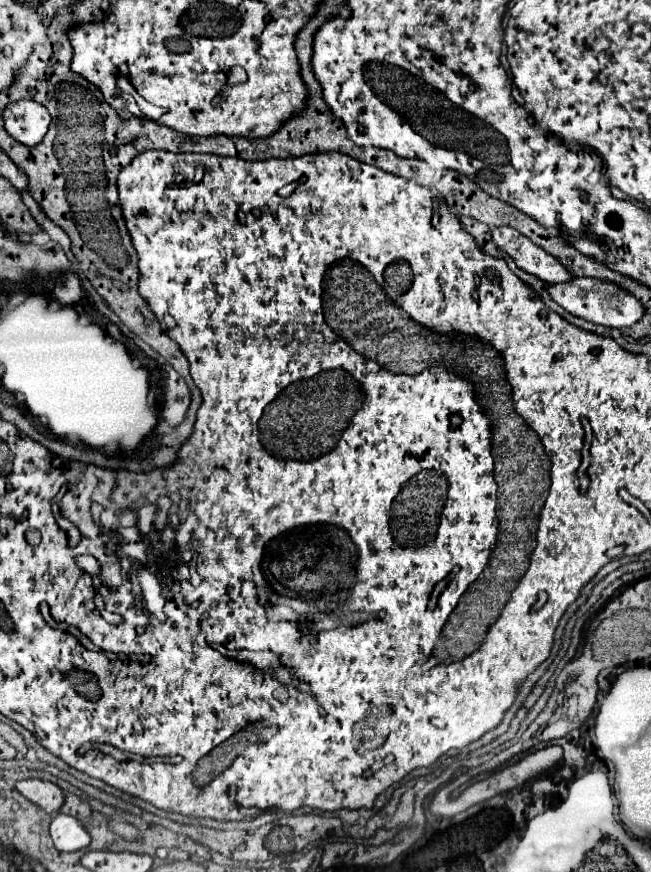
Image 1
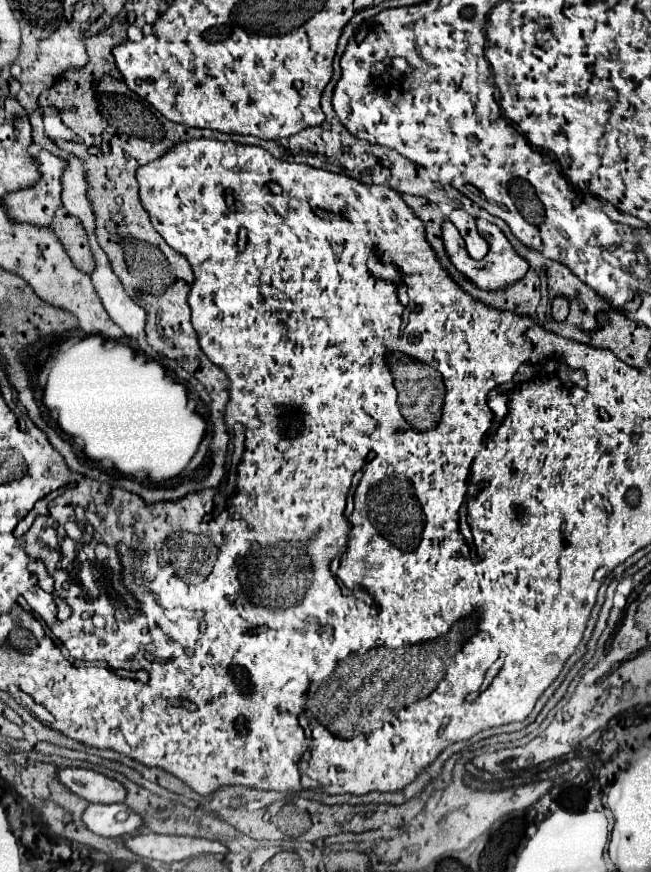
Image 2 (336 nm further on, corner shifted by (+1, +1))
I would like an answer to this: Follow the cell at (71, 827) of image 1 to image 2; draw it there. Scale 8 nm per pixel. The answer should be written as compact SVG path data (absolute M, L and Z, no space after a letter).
M124 803L114 805L88 805L82 813L82 823L96 835L124 837L142 827L142 819Z

